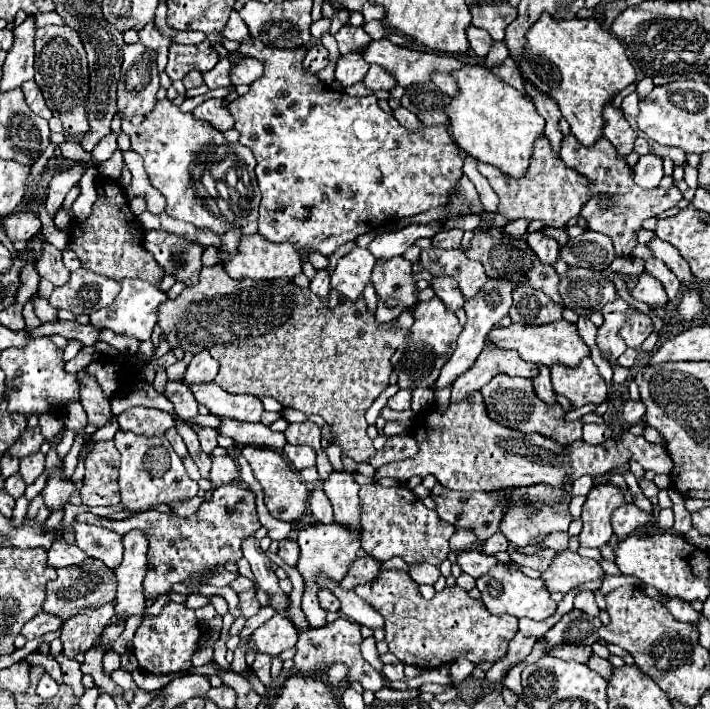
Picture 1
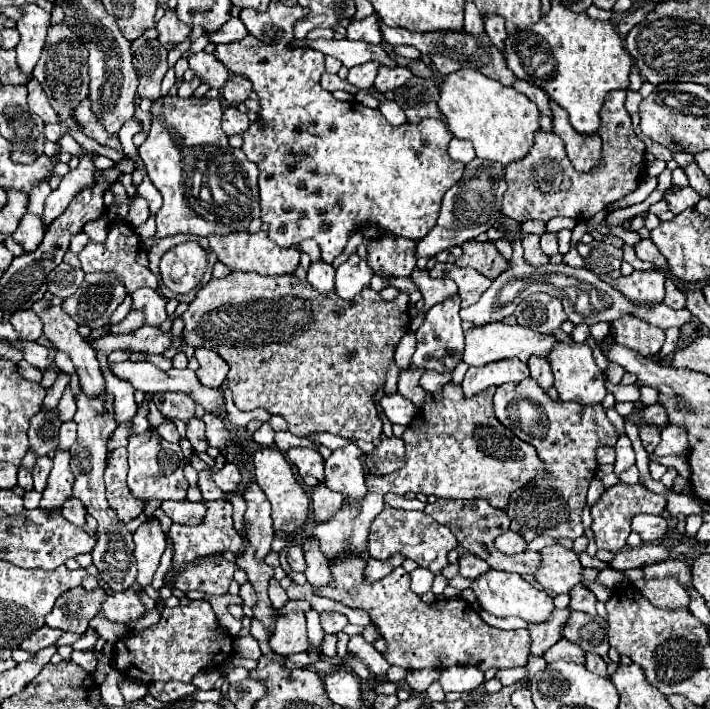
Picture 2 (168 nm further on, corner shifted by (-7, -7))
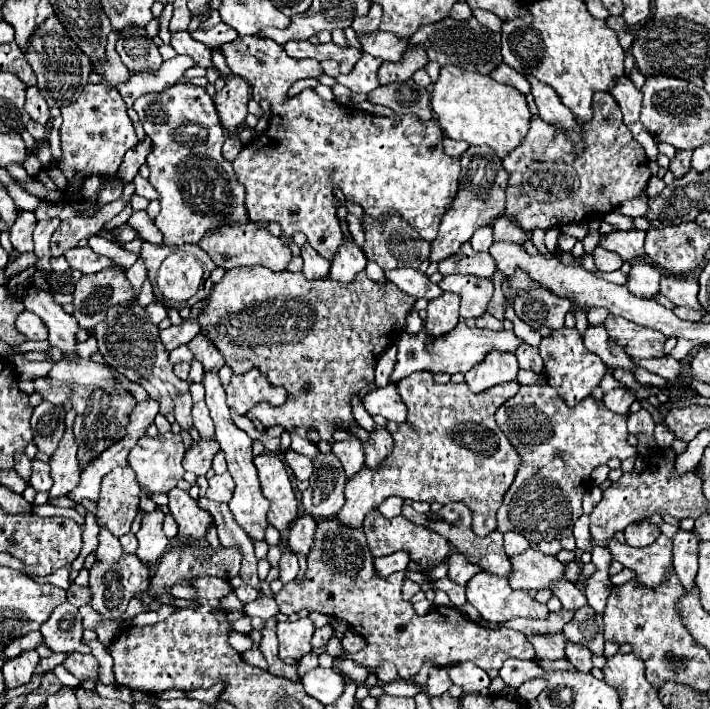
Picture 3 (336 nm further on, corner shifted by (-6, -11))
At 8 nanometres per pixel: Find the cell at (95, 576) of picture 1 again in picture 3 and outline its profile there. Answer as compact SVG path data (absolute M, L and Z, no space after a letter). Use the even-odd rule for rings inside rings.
M69 601L61 603L51 617L41 627L43 639L49 649L53 651L73 651L81 654L90 654L90 648L82 644L83 625L81 625L81 613L75 605Z

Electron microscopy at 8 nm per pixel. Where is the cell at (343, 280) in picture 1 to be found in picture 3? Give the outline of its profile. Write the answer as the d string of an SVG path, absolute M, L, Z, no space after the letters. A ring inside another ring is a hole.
M343 243L335 259L331 261L329 277L333 281L339 281L341 285L349 285L361 271L365 271L365 267L367 267L367 257L363 255L363 251L355 243Z

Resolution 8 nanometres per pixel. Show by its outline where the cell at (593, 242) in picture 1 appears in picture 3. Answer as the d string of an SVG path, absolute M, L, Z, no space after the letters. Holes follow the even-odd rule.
M597 247L593 251L593 259L595 259L595 267L599 271L617 271L623 265L623 259L619 255L615 255L613 251L607 251L603 247Z

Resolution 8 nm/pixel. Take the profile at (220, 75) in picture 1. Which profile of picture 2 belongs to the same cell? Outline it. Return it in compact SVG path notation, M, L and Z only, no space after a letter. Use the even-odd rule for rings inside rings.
M206 51L190 53L188 63L190 63L190 69L196 71L196 75L210 87L216 87L216 89L224 87L228 79L228 71L212 53L206 53Z

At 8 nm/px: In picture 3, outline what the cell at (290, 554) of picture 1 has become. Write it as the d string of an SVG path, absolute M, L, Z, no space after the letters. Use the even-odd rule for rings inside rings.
M285 551L283 557L281 557L281 567L279 567L279 579L283 583L289 583L289 581L295 581L297 577L297 571L299 571L299 561L297 561L297 555L293 551Z

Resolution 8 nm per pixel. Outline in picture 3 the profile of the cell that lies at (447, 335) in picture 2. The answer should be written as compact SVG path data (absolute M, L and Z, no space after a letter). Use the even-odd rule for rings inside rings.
M443 293L439 299L427 305L427 335L429 339L439 339L451 333L459 323L459 295Z

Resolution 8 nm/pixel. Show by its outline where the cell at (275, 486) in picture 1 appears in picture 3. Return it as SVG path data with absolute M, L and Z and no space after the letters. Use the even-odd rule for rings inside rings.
M261 453L255 457L255 467L259 471L263 495L271 501L267 515L269 525L279 531L289 529L289 525L299 517L299 501L291 487L285 463L275 453Z

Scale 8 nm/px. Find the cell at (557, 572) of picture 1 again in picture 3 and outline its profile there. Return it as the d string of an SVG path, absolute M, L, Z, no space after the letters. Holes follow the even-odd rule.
M527 549L511 557L513 573L509 583L513 589L525 591L541 591L551 589L555 581L565 579L565 563L561 563L553 555L545 555L539 549Z

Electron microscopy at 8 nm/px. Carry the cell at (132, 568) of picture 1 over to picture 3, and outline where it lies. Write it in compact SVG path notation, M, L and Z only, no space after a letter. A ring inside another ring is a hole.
M157 509L153 513L145 513L143 517L143 525L141 529L137 531L137 541L139 541L139 547L137 547L137 555L139 559L147 565L147 567L153 567L165 553L167 545L169 545L169 539L167 535L163 533L161 525L163 525L163 511Z

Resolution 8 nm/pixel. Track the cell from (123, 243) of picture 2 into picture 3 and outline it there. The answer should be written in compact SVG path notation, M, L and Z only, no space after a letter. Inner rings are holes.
M83 245L83 247L73 247L69 251L63 253L65 259L69 261L69 265L73 269L79 269L81 273L89 275L89 273L97 273L101 269L107 269L107 267L117 267L117 263L109 257L101 257L101 255L95 255L95 251L89 247L89 245Z

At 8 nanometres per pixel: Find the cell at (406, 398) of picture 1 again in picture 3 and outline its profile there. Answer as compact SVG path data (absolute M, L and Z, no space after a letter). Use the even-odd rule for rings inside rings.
M389 383L387 387L383 389L373 389L371 393L365 395L363 399L363 405L365 409L375 417L375 415L381 415L385 417L387 421L395 421L395 423L403 423L405 417L407 417L407 405L403 403L399 391L397 391L397 385L395 383Z

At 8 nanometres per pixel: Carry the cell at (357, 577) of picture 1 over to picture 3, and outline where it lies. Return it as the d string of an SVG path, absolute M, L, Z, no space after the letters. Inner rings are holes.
M399 551L399 553L391 553L387 557L379 557L373 563L375 563L375 571L377 571L379 577L389 577L395 571L405 571L407 569L409 555L405 551Z

